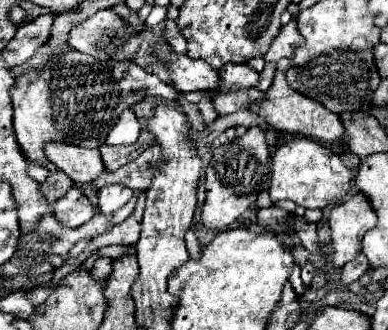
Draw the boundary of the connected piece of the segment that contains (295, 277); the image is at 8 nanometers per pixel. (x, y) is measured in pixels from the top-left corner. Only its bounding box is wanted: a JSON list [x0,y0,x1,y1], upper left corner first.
[289,264,307,296]

